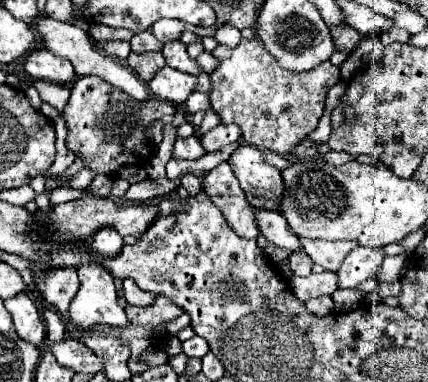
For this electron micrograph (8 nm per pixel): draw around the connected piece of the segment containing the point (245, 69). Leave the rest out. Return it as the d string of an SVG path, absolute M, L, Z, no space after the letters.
M241 38L235 48L219 44L211 54L219 64L209 74L213 86L209 100L221 116L221 122L235 122L247 144L281 156L293 154L293 148L317 128L317 122L323 116L325 96L329 88L339 82L339 66L333 66L331 62L323 62L309 72L287 72L279 68L259 40Z

